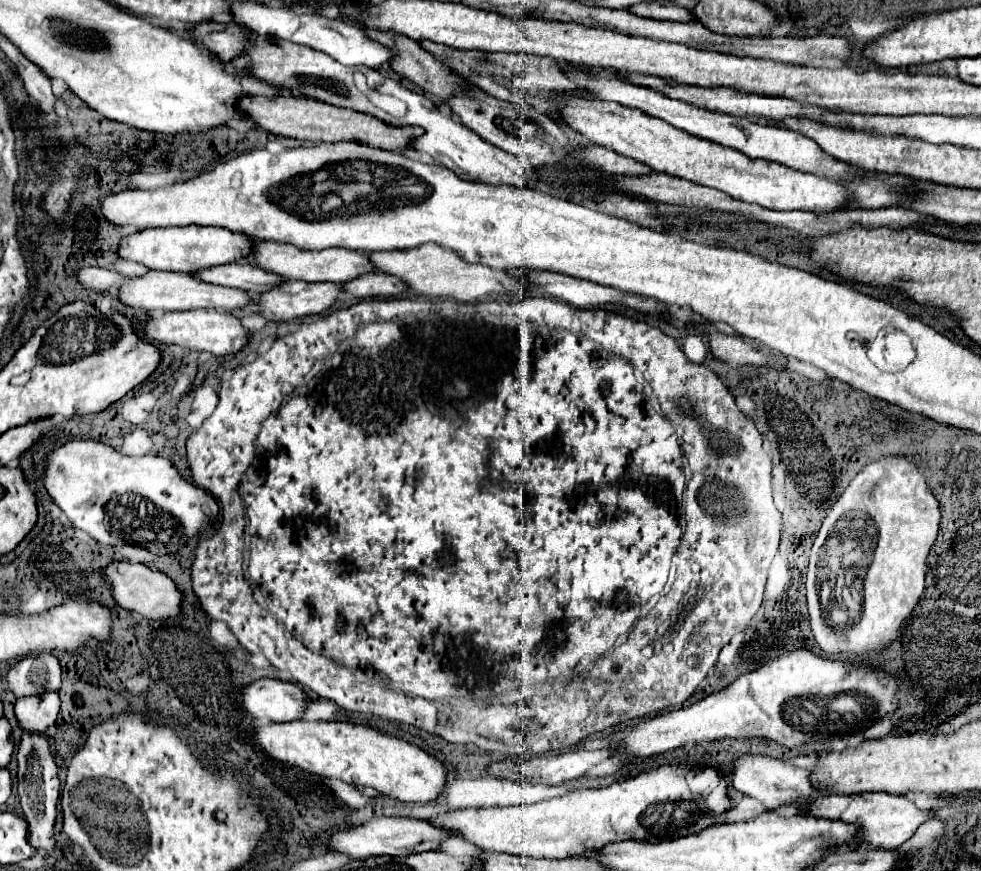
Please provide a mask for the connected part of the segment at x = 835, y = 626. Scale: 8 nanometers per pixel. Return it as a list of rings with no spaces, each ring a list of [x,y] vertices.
[[[884,457],[866,465],[836,501],[824,519],[810,553],[806,597],[810,625],[818,647],[834,657],[862,657],[866,651],[886,647],[910,617],[920,595],[924,593],[926,557],[936,541],[940,525],[940,509],[930,493],[924,475],[904,457]]]

